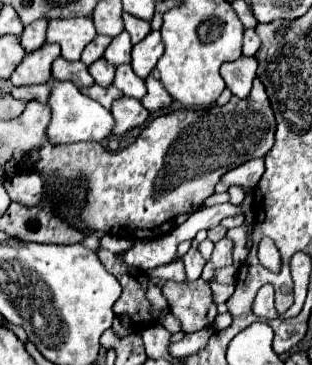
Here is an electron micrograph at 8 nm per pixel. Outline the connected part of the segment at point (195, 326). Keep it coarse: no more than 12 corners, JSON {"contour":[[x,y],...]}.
{"contour":[[167,281],[163,295],[185,333],[217,317],[211,287]]}

